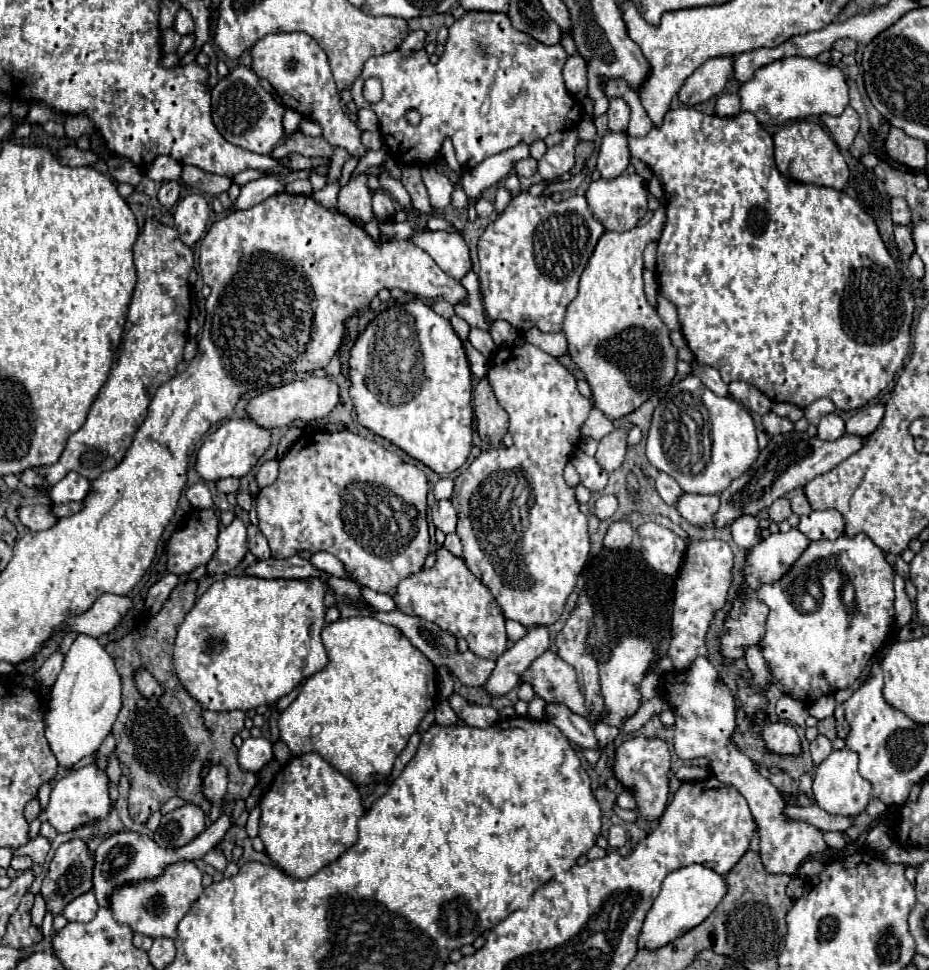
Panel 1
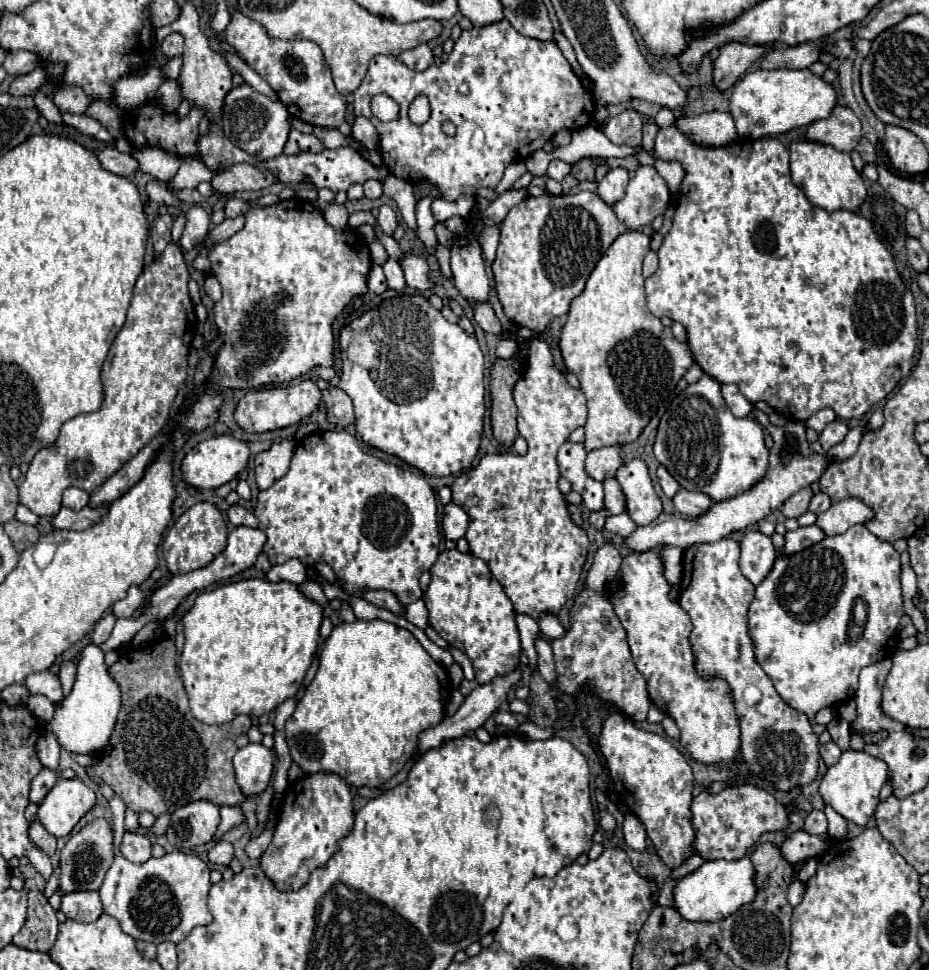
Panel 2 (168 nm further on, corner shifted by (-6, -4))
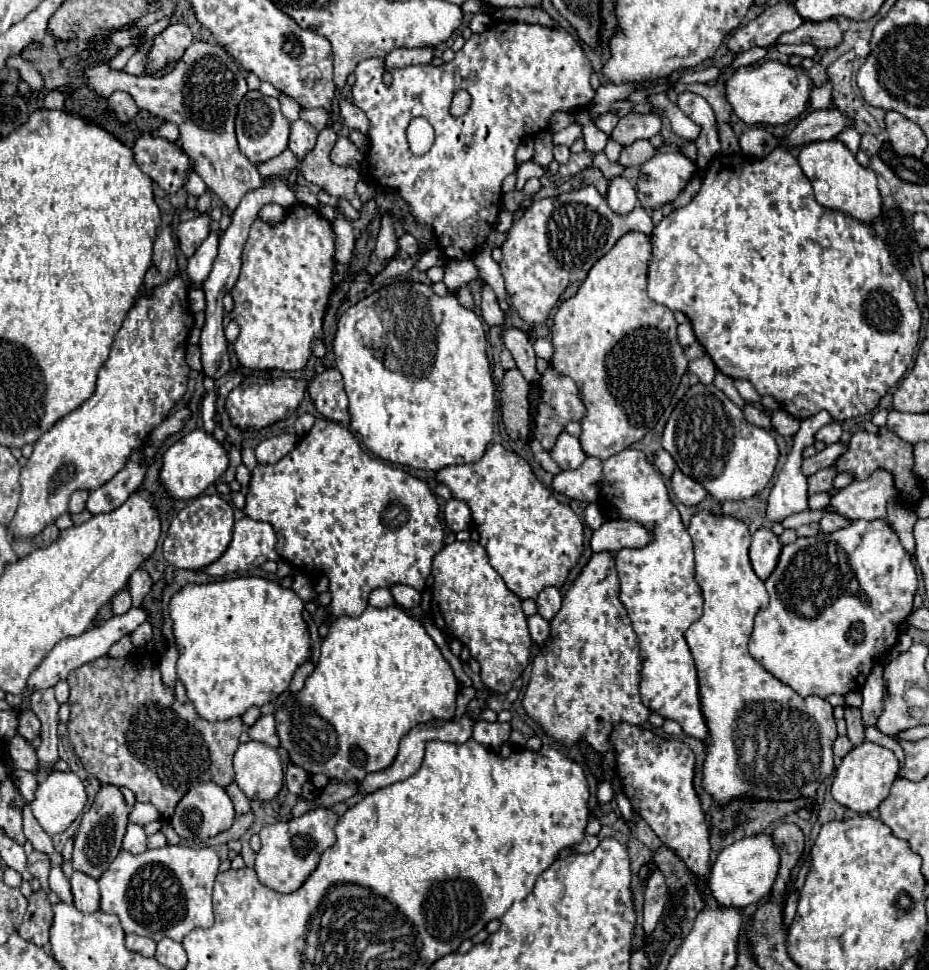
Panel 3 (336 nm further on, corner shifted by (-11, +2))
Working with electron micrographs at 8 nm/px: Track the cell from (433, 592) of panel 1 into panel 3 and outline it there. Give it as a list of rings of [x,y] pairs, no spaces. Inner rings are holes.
[[[454,541],[434,557],[434,589],[430,617],[436,627],[470,649],[480,663],[484,685],[496,693],[508,693],[512,683],[530,663],[532,639],[522,613],[520,599],[506,587],[504,579],[490,567],[486,549],[476,541]]]

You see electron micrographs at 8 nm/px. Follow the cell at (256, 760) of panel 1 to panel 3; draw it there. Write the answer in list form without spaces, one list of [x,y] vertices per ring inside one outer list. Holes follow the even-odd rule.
[[[248,741],[234,753],[234,781],[248,799],[272,801],[282,785],[284,771],[278,751],[260,741]]]

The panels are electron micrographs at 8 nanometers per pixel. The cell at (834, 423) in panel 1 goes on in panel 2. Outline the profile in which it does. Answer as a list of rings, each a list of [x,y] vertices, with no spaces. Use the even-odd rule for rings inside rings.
[[[835,419],[833,423],[829,423],[821,433],[819,433],[819,441],[823,445],[823,451],[829,451],[833,445],[841,443],[841,439],[847,435],[849,427],[845,421],[841,419]]]

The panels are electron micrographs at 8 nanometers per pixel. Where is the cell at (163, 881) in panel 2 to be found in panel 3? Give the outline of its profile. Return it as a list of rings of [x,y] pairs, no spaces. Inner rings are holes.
[[[166,845],[140,855],[120,851],[98,879],[100,909],[114,913],[124,933],[136,933],[154,941],[164,937],[182,941],[192,929],[208,929],[214,925],[212,885],[218,875],[218,865],[220,859],[212,847],[192,849]]]

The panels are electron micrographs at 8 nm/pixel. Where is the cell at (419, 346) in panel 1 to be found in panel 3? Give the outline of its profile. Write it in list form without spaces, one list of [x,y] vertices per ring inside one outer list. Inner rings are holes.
[[[394,281],[390,285],[380,287],[372,295],[364,297],[356,305],[352,305],[340,319],[338,329],[334,337],[334,355],[336,355],[336,369],[342,373],[346,395],[348,395],[348,413],[350,413],[350,427],[352,431],[358,431],[362,437],[362,443],[380,459],[392,461],[398,465],[414,467],[414,469],[428,469],[438,471],[448,465],[466,465],[476,463],[488,443],[492,441],[494,433],[494,383],[492,383],[492,371],[490,361],[486,355],[486,335],[482,329],[482,323],[474,311],[464,309],[454,295],[438,297],[430,285],[416,283],[416,281]]]

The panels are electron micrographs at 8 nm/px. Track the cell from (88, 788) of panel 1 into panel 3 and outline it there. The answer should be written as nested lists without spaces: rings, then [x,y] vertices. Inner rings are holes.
[[[52,771],[38,783],[30,809],[40,827],[48,835],[56,835],[70,827],[70,823],[82,813],[84,805],[84,783],[72,771]]]

